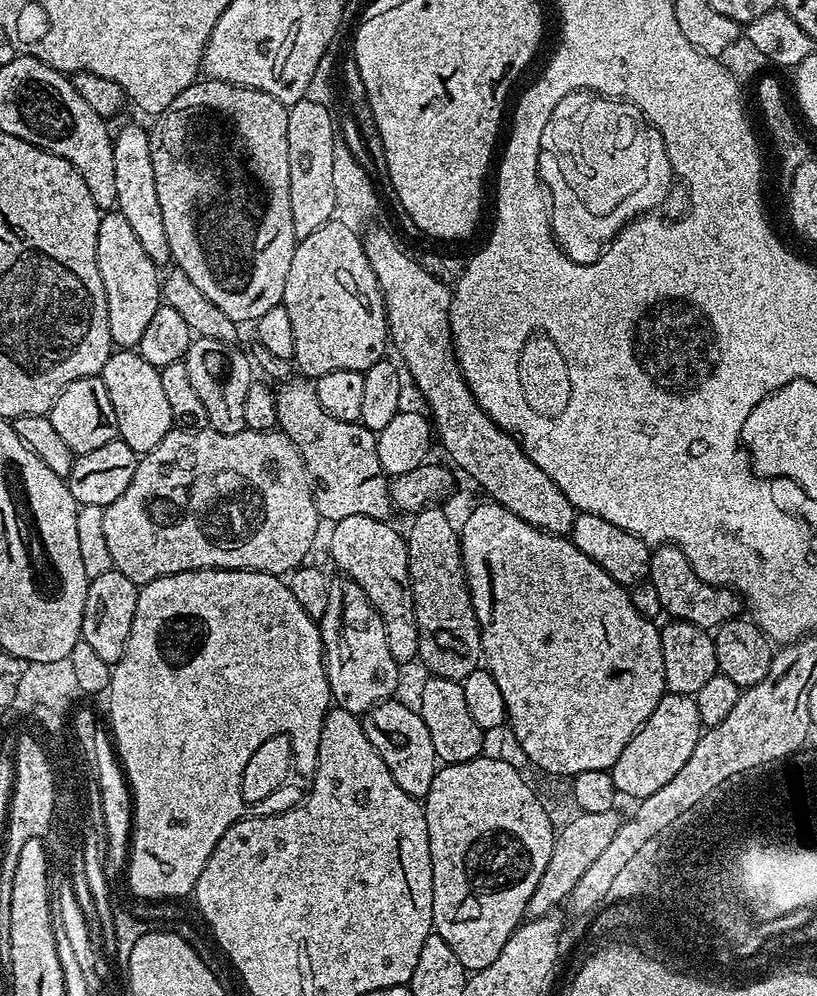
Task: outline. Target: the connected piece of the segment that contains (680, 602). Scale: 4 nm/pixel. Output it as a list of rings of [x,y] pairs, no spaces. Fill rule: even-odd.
[[[677,544],[653,547],[651,554],[648,580],[654,586],[654,590],[658,590],[658,598],[662,598],[664,612],[671,619],[685,620],[699,628],[715,630],[727,620],[737,619],[741,615],[741,597],[730,588],[717,588],[716,585],[698,578],[698,574],[694,574],[690,562]]]

